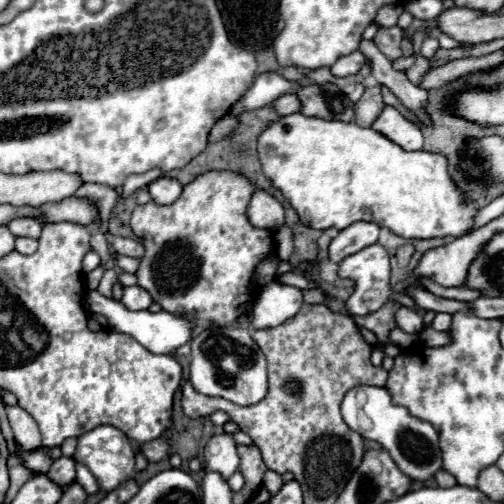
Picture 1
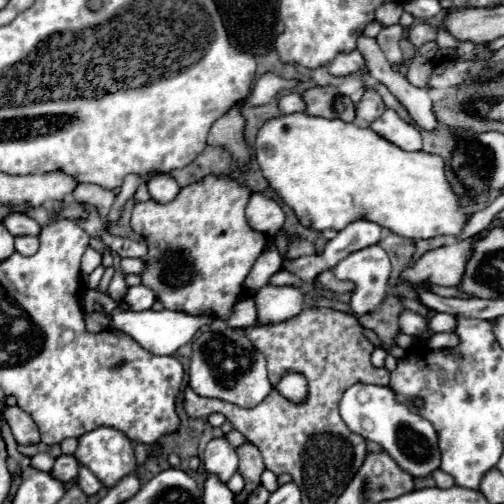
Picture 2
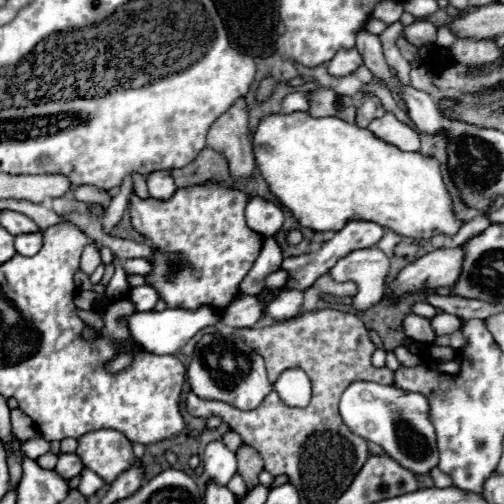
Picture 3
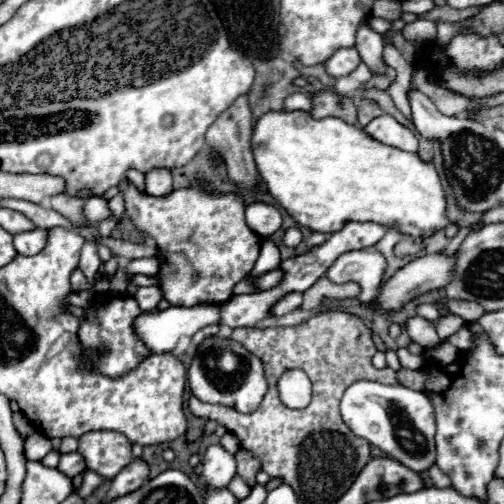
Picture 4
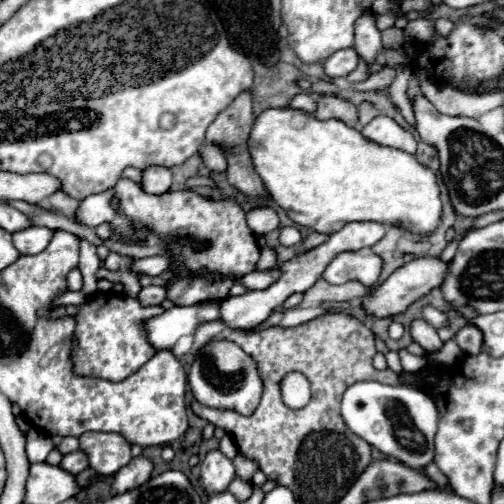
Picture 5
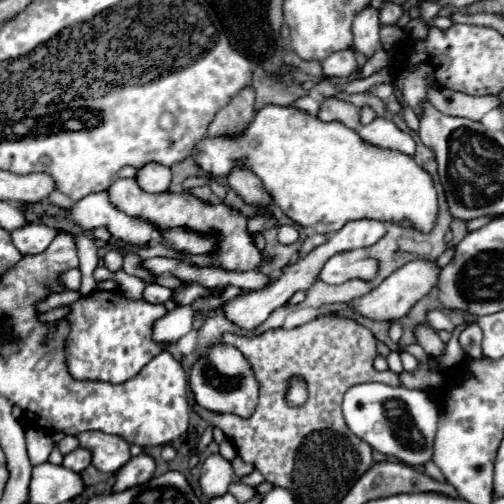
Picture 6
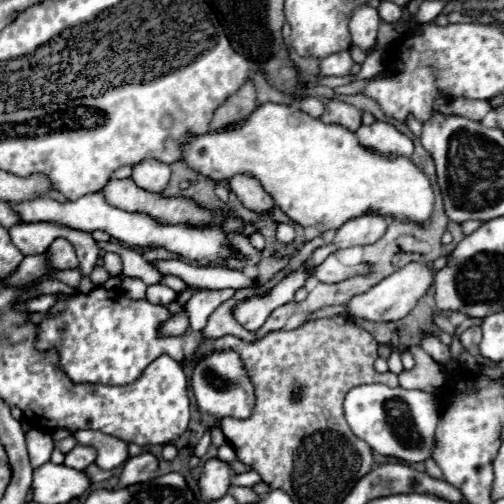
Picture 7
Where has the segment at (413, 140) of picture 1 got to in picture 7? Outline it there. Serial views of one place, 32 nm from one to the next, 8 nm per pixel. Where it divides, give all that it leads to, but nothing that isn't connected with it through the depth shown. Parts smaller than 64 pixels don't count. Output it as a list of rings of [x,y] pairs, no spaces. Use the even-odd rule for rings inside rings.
[[[374,122],[372,126],[360,126],[356,130],[356,138],[364,148],[386,158],[398,158],[398,156],[408,158],[414,150],[412,140],[386,122]]]

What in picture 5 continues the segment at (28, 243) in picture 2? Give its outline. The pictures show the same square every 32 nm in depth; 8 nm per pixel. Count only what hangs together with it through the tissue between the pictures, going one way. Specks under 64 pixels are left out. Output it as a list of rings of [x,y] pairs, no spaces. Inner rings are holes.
[[[36,224],[12,234],[14,246],[20,254],[40,254],[50,244],[52,236],[54,236],[54,230],[36,226]]]

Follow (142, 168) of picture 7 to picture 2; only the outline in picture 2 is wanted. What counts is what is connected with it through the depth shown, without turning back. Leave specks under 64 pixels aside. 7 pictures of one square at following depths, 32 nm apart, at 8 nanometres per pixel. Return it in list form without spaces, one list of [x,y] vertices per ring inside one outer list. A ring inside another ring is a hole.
[[[156,174],[154,178],[148,180],[148,190],[156,202],[170,202],[180,192],[180,186],[172,176]]]

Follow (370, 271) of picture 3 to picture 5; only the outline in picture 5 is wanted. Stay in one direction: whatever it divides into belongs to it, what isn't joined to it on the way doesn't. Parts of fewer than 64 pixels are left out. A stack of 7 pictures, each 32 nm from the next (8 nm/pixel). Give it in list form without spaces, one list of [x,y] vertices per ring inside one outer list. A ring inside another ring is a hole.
[[[342,252],[322,272],[322,278],[330,284],[344,284],[358,280],[364,286],[374,286],[382,270],[382,260],[372,252]]]

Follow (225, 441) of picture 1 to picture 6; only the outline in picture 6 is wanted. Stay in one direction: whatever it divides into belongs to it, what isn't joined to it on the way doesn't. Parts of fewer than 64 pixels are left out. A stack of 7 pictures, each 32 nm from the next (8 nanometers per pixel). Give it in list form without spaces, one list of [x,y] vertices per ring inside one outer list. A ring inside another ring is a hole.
[[[218,454],[208,456],[204,460],[202,474],[200,474],[200,488],[206,498],[216,498],[226,494],[232,480],[234,480],[234,472],[228,460],[224,460]]]

